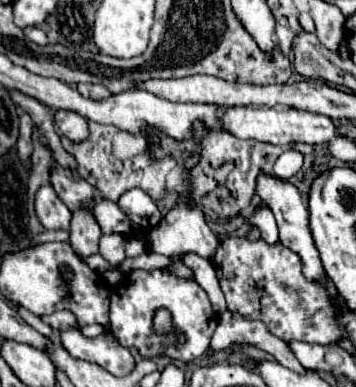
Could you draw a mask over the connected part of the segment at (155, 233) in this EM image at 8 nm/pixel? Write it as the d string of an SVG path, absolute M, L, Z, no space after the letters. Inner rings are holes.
M187 190L179 194L177 206L167 212L167 216L151 230L151 238L147 242L147 250L163 256L175 256L175 254L185 254L185 252L195 252L207 260L213 260L213 254L217 250L217 236L211 232L207 226L203 212L197 210L193 202L193 192Z

